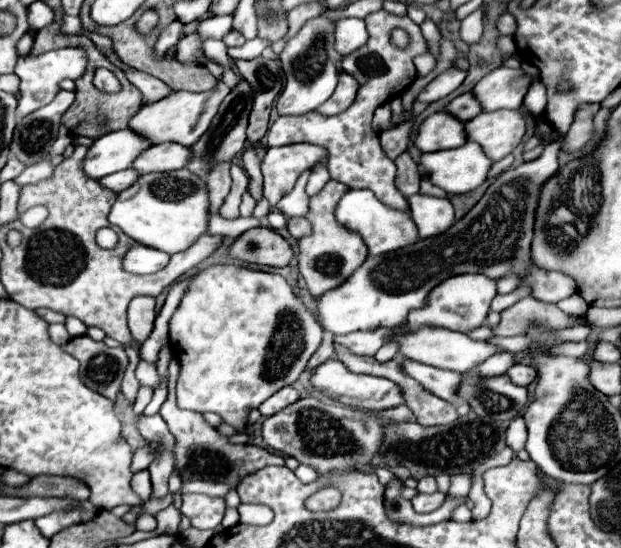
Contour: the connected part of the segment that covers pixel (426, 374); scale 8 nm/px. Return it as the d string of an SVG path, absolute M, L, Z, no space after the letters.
M402 360L402 366L414 380L418 380L432 394L436 394L452 404L460 402L460 396L456 396L456 384L460 384L462 374L432 368L428 364L420 364L414 360Z

